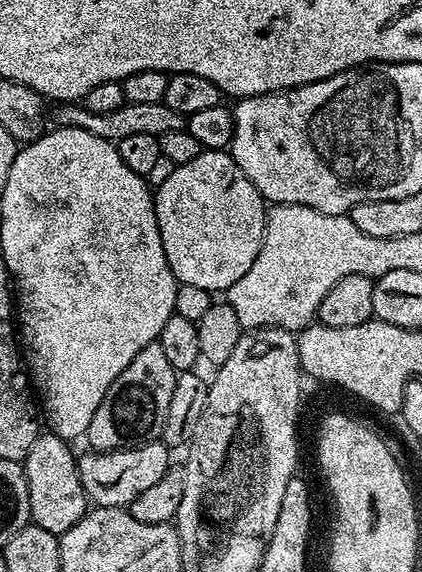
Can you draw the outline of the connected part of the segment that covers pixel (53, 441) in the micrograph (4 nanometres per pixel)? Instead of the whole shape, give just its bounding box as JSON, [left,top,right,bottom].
[22,432,89,536]

